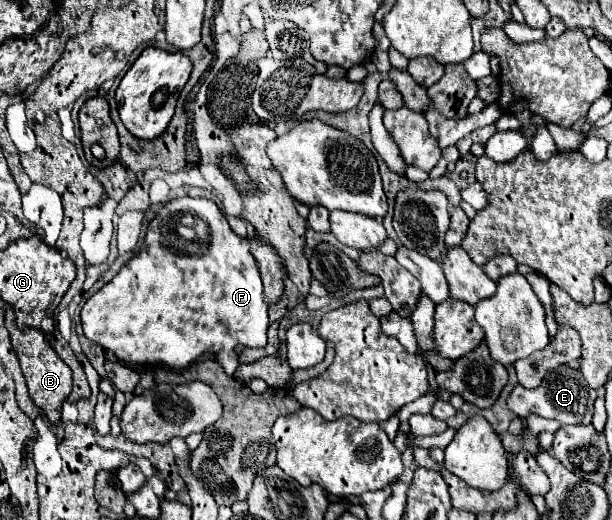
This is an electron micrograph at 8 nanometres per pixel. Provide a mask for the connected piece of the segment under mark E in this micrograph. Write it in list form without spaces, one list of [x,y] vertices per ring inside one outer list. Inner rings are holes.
[[[560,364],[558,368],[550,370],[542,384],[538,388],[524,388],[522,384],[516,384],[512,394],[508,396],[508,408],[518,418],[528,418],[530,414],[558,420],[562,426],[566,424],[590,424],[592,422],[592,408],[594,408],[596,392],[586,384],[582,372],[578,368],[572,368],[568,364]]]

